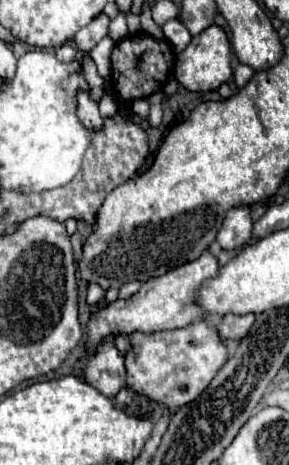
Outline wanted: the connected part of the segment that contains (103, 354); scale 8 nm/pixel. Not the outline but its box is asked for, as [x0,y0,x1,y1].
[81,339,125,399]

